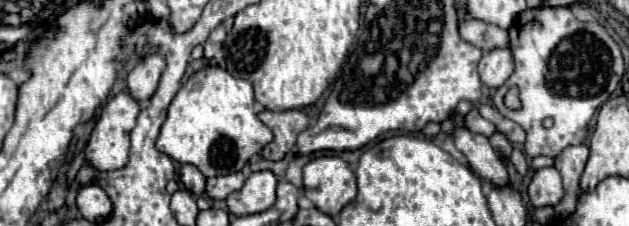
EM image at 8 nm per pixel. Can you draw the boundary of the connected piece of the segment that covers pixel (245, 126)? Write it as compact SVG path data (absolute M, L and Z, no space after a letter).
M205 67L193 73L173 97L157 149L179 163L195 165L205 177L237 173L273 139L271 129L257 117L253 105L249 81L235 79L221 67Z

